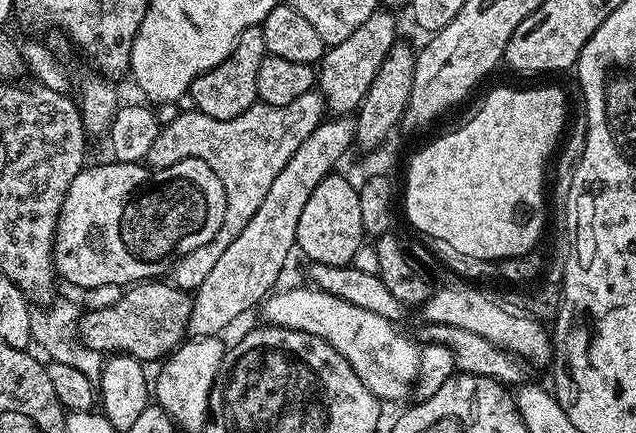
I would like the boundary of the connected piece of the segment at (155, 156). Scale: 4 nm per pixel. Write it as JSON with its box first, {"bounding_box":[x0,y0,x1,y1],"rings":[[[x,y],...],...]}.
{"bounding_box":[144,90,328,293],"rings":[[[315,90],[300,94],[300,98],[296,98],[296,102],[288,102],[288,106],[256,102],[244,110],[244,114],[227,120],[208,118],[208,114],[197,110],[189,111],[159,127],[158,137],[144,160],[151,168],[167,168],[184,158],[200,158],[200,162],[208,162],[212,174],[216,174],[216,178],[220,178],[220,186],[224,186],[226,209],[224,222],[220,222],[220,230],[216,230],[216,238],[204,246],[196,246],[196,250],[184,254],[172,265],[172,283],[193,293],[200,282],[208,278],[220,254],[224,254],[224,250],[236,242],[240,230],[248,226],[252,214],[260,210],[260,202],[264,202],[276,174],[288,166],[288,158],[300,150],[300,142],[304,142],[308,134],[315,132],[328,109],[322,93]]]}

